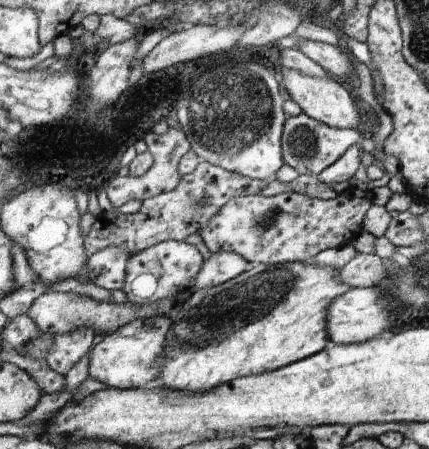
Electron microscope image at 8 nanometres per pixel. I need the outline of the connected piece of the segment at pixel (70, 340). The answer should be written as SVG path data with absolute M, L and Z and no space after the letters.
M77 328L67 334L56 334L55 342L49 352L48 363L51 368L66 377L91 350L95 344L95 328Z

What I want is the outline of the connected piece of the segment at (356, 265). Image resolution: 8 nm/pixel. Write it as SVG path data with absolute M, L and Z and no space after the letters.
M359 253L347 266L341 269L341 280L353 287L375 287L389 276L375 254Z

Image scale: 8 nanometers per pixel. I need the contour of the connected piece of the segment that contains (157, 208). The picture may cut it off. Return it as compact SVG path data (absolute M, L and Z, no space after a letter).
M203 160L195 172L182 175L175 190L142 201L142 207L136 213L123 214L116 210L101 212L85 239L89 259L101 250L108 251L111 246L121 246L135 255L163 241L183 241L187 236L205 230L209 222L221 212L221 208L232 200L259 195L266 186L265 182L269 185L270 180L246 177Z

